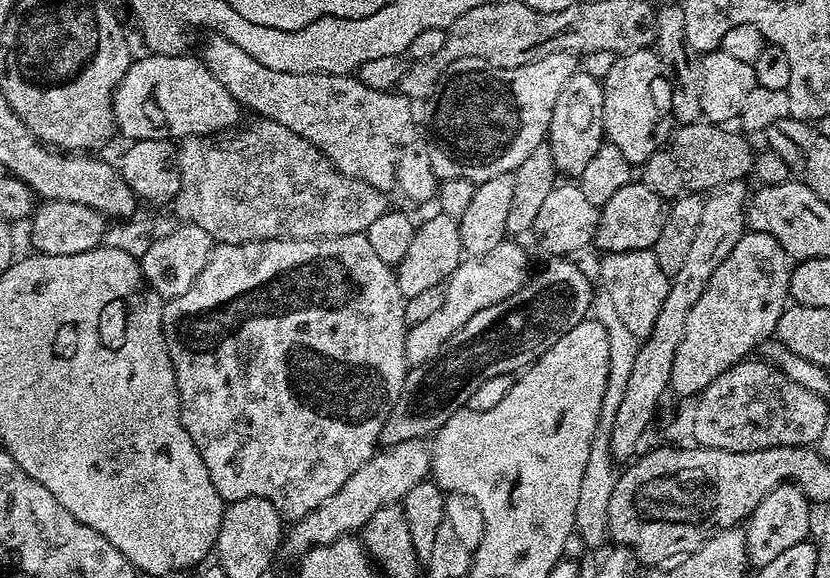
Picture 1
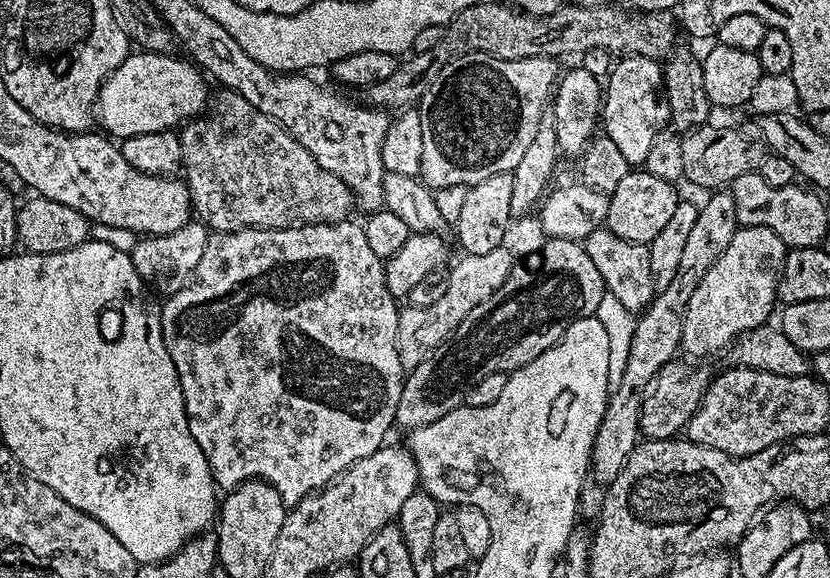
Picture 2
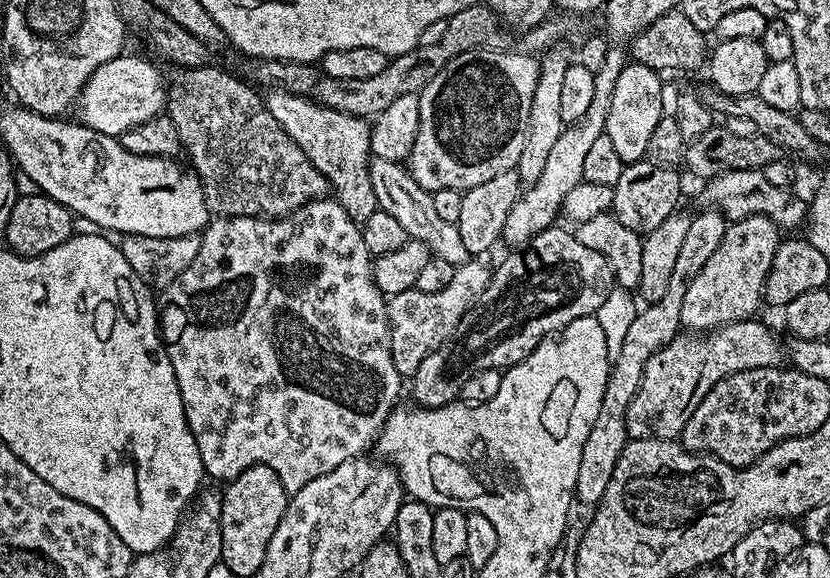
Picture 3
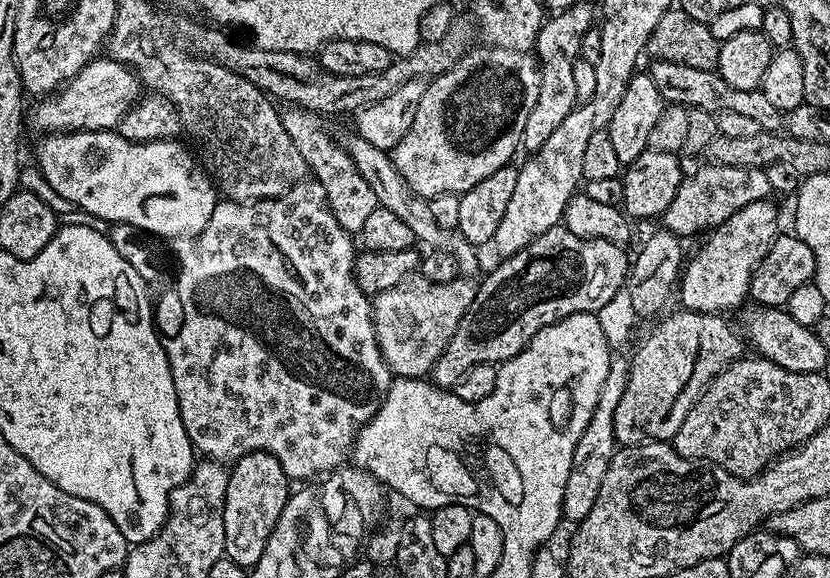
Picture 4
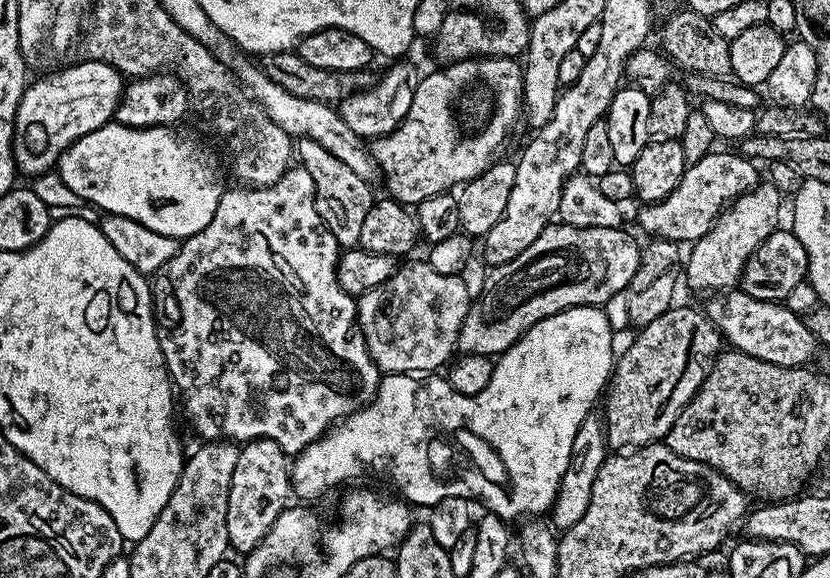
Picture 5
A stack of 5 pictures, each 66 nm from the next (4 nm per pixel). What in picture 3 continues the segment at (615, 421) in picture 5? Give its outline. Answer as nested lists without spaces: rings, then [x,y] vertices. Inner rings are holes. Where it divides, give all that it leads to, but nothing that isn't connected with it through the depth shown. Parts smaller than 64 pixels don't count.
[[[760,318],[739,320],[699,334],[678,334],[646,362],[642,382],[626,410],[626,430],[634,440],[676,440],[698,402],[720,380],[746,370],[779,368],[780,340]]]

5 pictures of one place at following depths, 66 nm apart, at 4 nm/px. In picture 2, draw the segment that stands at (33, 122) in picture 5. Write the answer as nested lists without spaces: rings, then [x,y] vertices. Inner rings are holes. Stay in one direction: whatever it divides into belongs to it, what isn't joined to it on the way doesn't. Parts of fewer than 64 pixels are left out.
[[[136,50],[124,59],[118,70],[105,78],[100,87],[98,120],[104,123],[103,131],[109,137],[123,138],[134,134],[176,130],[201,115],[207,109],[204,108],[207,104],[209,107],[209,81],[205,73],[191,60],[177,56]]]

